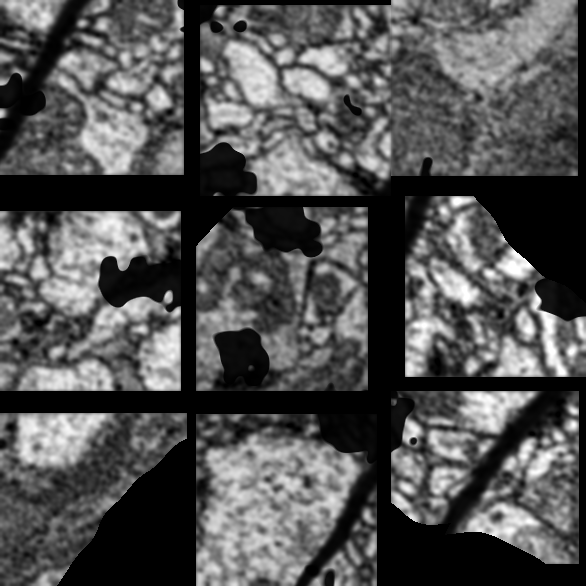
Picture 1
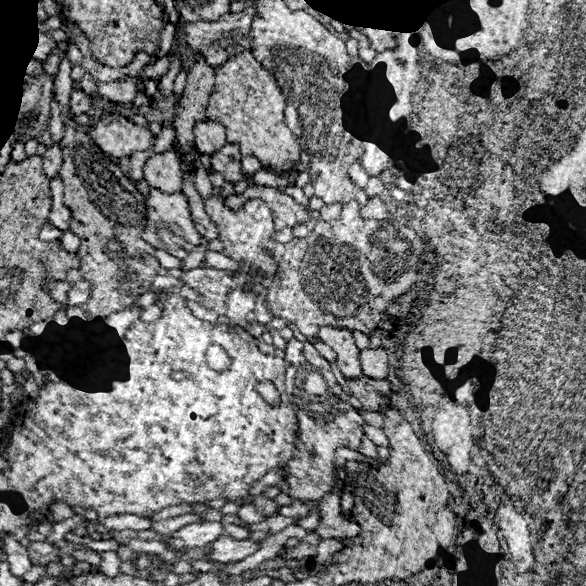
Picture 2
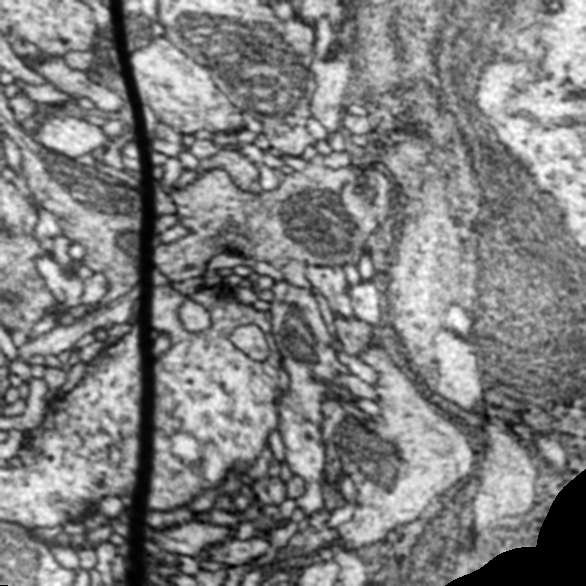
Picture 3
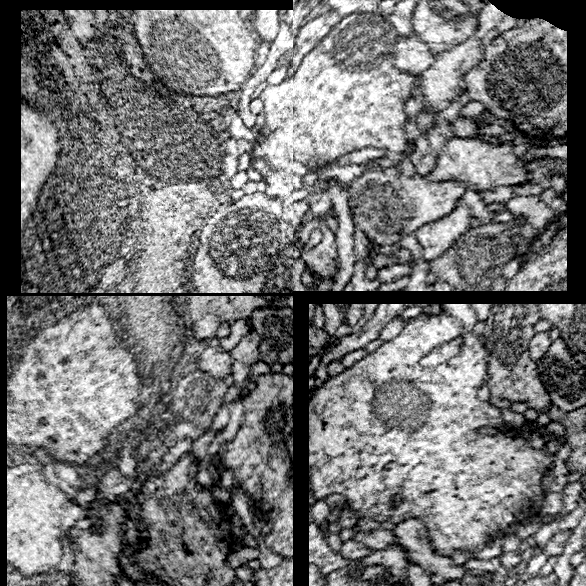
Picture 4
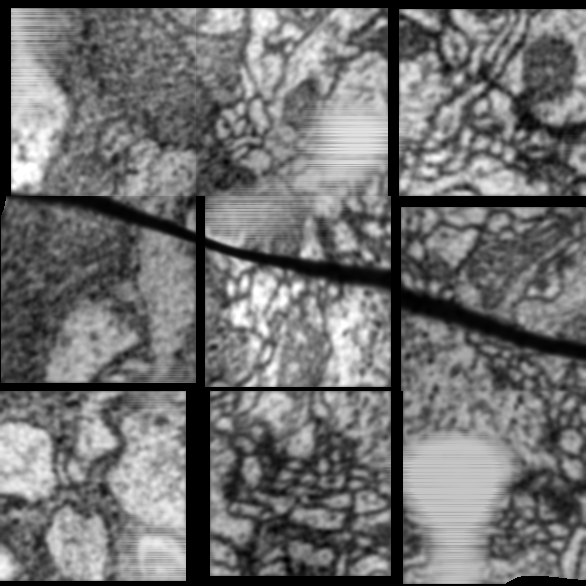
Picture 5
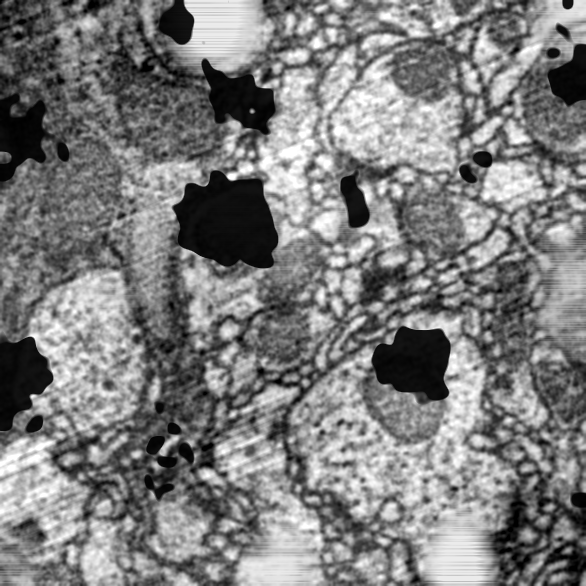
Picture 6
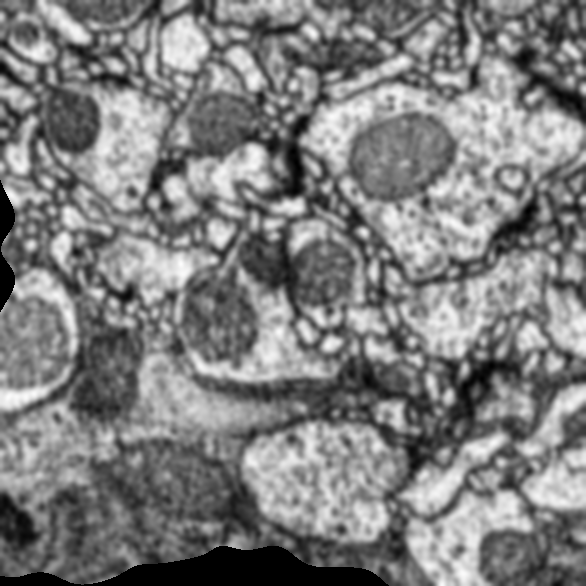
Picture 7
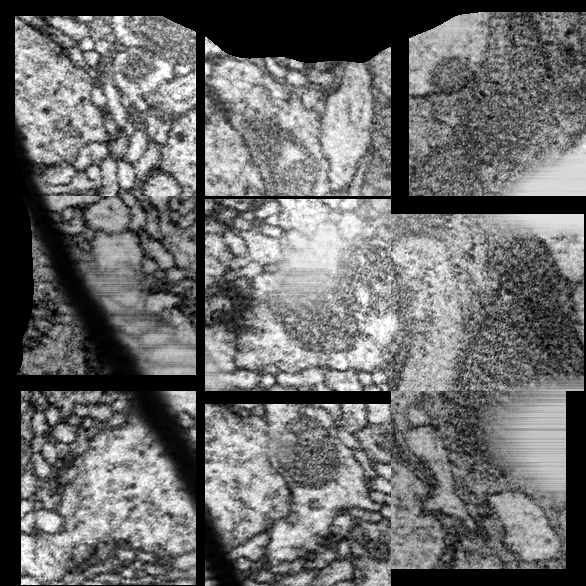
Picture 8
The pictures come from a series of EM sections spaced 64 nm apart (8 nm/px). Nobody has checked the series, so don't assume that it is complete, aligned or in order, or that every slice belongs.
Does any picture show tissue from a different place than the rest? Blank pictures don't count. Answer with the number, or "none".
none

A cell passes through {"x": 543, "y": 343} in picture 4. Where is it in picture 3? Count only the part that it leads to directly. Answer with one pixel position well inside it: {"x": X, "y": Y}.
{"x": 96, "y": 287}

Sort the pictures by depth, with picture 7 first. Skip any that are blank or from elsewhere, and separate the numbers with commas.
7, 6, 4, 1, 5, 8, 2, 3

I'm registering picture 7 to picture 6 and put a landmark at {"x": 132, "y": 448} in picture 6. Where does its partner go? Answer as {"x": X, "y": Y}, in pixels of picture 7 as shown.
{"x": 429, "y": 435}

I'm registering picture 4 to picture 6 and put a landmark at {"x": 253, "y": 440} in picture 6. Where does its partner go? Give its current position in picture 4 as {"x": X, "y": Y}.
{"x": 258, "y": 442}

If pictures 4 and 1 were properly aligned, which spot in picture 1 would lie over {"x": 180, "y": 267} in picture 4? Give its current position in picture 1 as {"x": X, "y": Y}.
{"x": 519, "y": 17}

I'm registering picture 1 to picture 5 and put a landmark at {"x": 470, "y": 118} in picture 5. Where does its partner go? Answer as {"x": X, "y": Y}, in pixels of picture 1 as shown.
{"x": 245, "y": 132}

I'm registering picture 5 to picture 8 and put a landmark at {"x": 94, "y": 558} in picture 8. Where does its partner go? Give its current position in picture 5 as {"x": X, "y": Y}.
{"x": 545, "y": 506}

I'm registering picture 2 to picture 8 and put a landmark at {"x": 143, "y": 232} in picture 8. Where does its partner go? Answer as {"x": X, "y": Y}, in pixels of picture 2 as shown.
{"x": 194, "y": 199}

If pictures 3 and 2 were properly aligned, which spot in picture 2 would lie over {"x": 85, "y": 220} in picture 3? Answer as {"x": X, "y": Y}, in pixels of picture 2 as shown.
{"x": 90, "y": 223}

